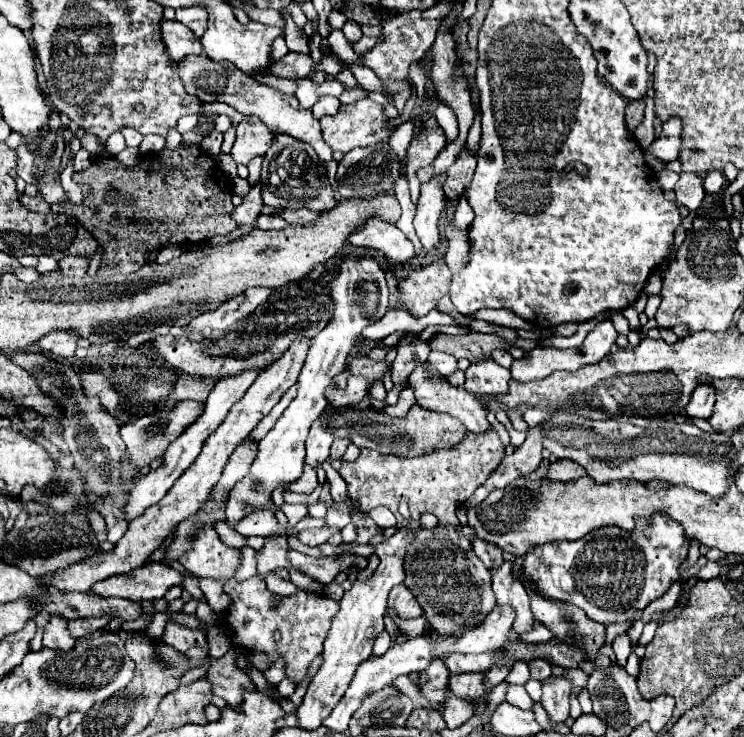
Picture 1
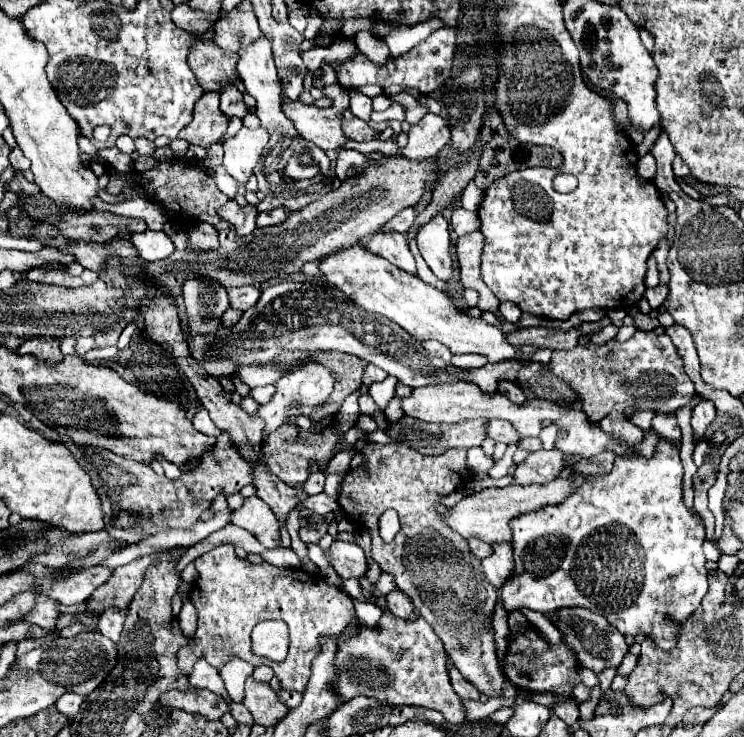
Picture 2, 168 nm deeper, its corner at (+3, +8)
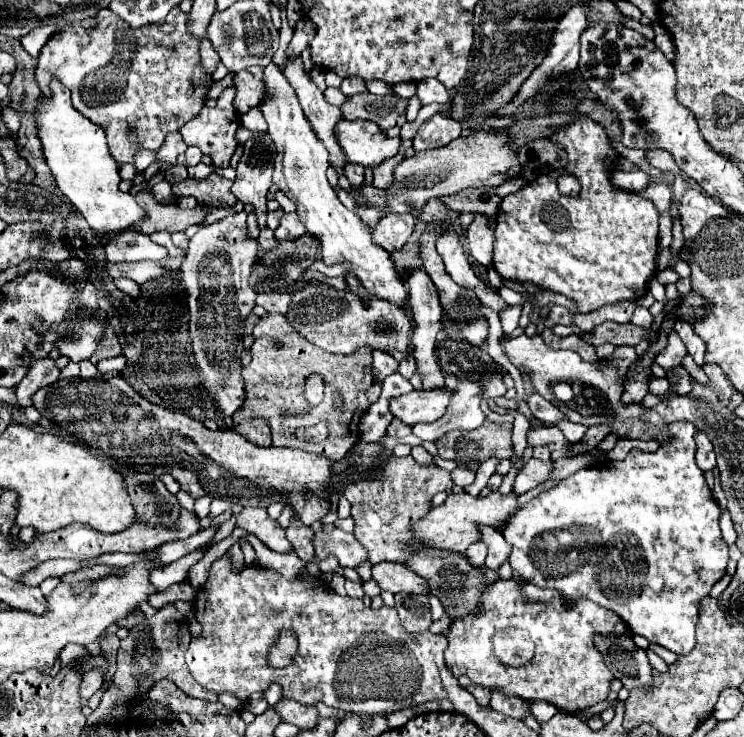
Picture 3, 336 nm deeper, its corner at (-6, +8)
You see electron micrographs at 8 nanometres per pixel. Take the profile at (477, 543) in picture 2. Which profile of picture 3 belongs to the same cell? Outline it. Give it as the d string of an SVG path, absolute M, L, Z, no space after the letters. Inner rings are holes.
M476 541L476 543L472 543L472 545L468 547L468 551L466 551L464 555L470 559L470 563L472 563L472 565L484 565L486 553L488 553L488 547L486 547L486 543L482 543L482 541Z

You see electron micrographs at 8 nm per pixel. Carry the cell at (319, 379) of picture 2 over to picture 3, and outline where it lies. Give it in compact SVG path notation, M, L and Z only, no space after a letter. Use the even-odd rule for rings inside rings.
M310 375L310 379L306 379L306 387L304 387L304 399L310 403L310 405L318 405L322 401L322 395L324 395L324 379L320 375Z

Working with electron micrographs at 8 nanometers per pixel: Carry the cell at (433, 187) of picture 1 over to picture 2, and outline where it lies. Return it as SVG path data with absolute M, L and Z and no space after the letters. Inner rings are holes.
M443 215L431 219L421 231L417 233L417 247L427 261L429 269L443 281L449 281L453 275L453 259L449 253L451 239L449 239L449 223Z

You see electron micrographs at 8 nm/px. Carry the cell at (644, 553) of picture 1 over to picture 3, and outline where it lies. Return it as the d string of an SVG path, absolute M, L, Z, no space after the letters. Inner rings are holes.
M688 421L670 423L668 425L668 441L662 443L656 453L644 453L644 451L632 449L624 461L602 461L600 465L586 467L586 469L570 475L568 479L562 479L552 491L538 495L526 507L518 509L510 517L510 521L506 523L506 529L504 529L506 541L512 543L512 553L510 553L508 561L514 569L514 573L522 581L534 583L536 587L556 589L558 593L562 593L566 607L572 607L574 603L578 603L578 599L590 599L590 601L598 603L600 607L614 611L620 619L624 619L624 623L630 627L630 633L642 635L650 643L658 643L658 645L674 651L676 655L688 655L696 643L694 633L696 633L696 625L698 625L698 601L706 595L706 589L712 589L714 583L726 573L726 563L728 563L728 545L722 539L722 533L718 527L720 507L712 499L712 493L710 493L706 479L704 479L704 473L696 465L696 459L694 459L694 455L696 455L694 433L696 433L696 427Z

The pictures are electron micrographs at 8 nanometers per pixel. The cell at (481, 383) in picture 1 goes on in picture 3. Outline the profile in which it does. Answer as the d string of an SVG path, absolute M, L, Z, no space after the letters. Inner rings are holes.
M532 393L532 399L530 399L530 403L532 405L528 405L530 407L530 411L534 413L534 417L536 419L540 419L540 421L546 421L546 423L556 423L556 421L560 421L564 415L562 415L562 411L558 409L558 407L554 407L552 403L548 403L546 399L542 399L542 395L538 395L538 393Z

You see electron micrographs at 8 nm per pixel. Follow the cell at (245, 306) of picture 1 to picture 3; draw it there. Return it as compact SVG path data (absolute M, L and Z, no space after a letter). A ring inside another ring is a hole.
M270 291L270 293L258 293L256 295L256 305L264 307L266 311L274 311L274 313L284 315L288 311L288 303L290 303L290 293Z

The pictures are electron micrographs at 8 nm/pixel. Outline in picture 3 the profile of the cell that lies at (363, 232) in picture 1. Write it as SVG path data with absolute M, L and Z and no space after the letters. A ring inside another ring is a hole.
M422 267L414 269L408 279L408 289L410 289L410 307L412 307L412 321L414 321L414 335L412 335L412 349L414 349L414 359L420 365L420 373L424 379L424 389L432 387L442 387L444 385L444 373L438 369L434 361L434 339L436 333L440 331L440 317L442 317L442 307L438 303L438 293L434 291L434 283L430 283L430 277L422 271Z

